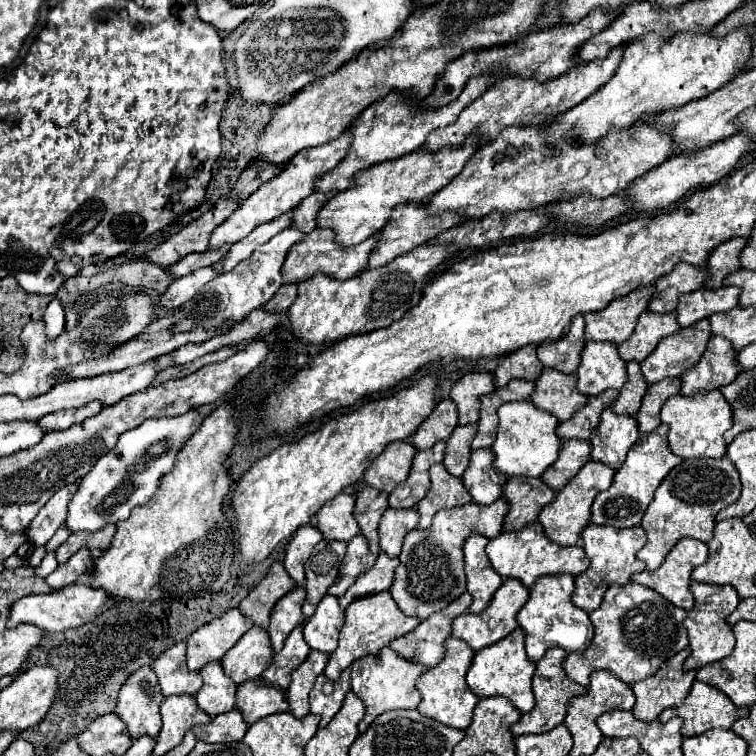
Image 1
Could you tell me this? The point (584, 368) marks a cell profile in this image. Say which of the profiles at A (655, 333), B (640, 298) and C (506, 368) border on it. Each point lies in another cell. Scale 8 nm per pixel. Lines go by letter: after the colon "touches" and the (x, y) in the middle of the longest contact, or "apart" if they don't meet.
A: touches (619, 354)
B: touches (601, 341)
C: apart

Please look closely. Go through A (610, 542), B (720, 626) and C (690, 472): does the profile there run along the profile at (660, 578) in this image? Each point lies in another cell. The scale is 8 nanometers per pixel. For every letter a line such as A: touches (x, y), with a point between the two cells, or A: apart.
A: touches (636, 573)
B: touches (692, 596)
C: touches (673, 546)

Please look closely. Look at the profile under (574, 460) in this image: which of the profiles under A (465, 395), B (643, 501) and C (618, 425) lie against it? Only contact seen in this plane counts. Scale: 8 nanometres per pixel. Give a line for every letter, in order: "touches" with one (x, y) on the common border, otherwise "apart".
A: apart
B: apart
C: touches (590, 449)

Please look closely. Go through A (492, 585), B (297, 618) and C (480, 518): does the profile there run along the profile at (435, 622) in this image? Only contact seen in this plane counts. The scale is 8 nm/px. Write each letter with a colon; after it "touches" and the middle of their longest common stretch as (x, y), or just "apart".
A: touches (471, 598)
B: apart
C: touches (443, 608)

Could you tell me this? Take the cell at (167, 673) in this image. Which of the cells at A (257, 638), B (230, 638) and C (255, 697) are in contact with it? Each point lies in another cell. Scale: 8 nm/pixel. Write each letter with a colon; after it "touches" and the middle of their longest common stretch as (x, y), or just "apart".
A: apart
B: touches (185, 660)
C: apart

